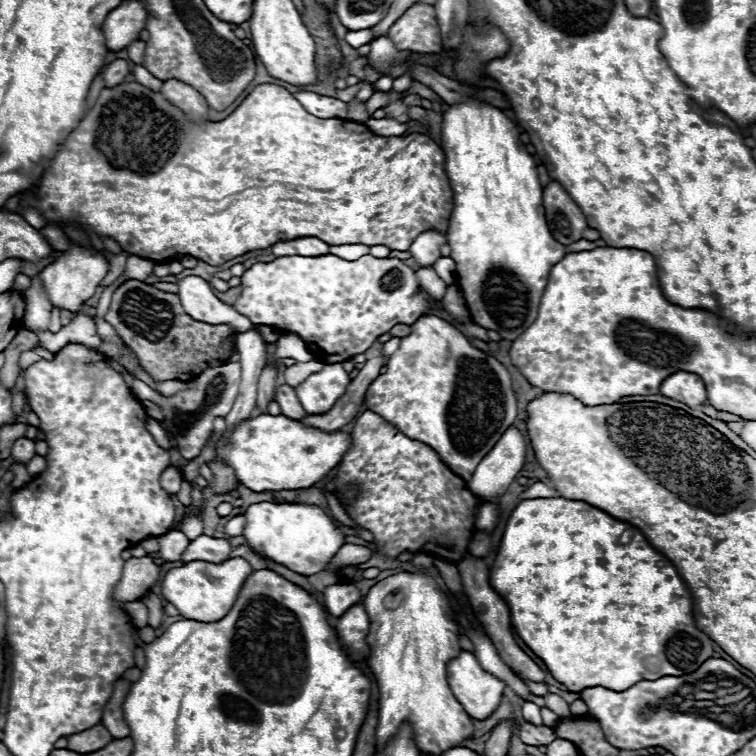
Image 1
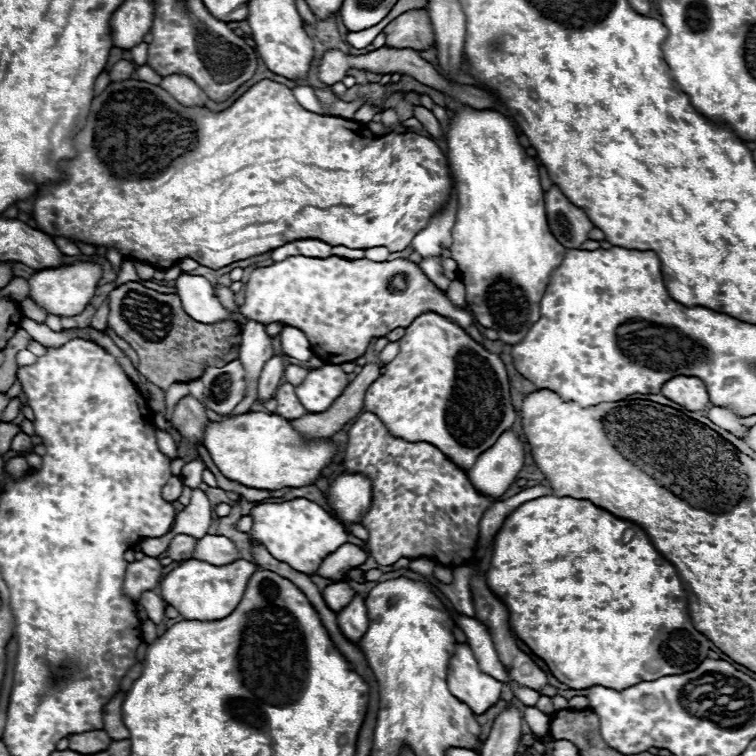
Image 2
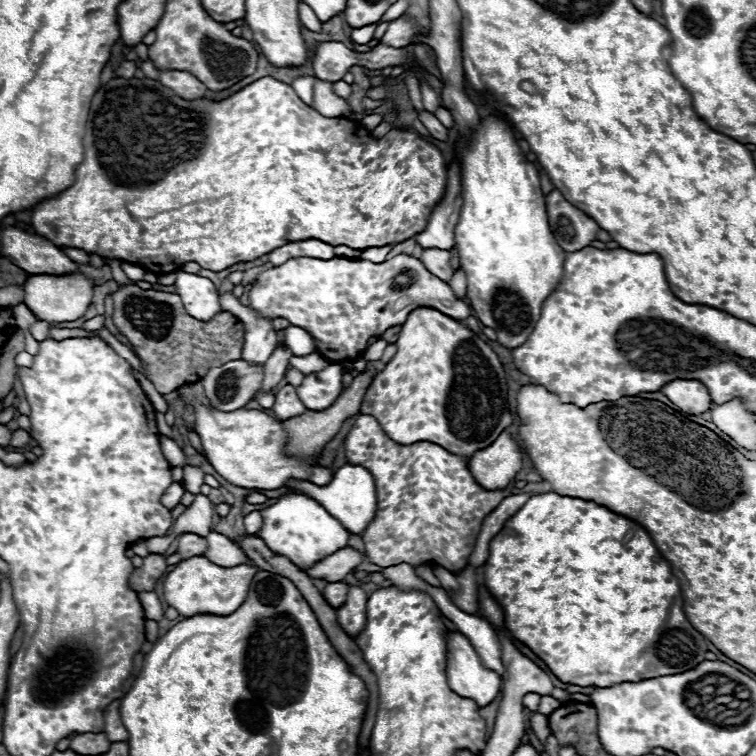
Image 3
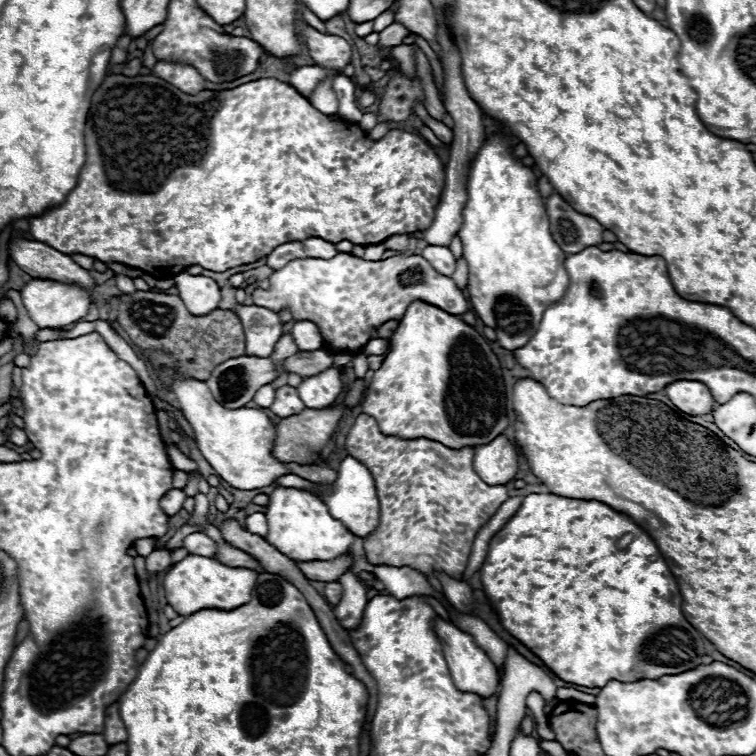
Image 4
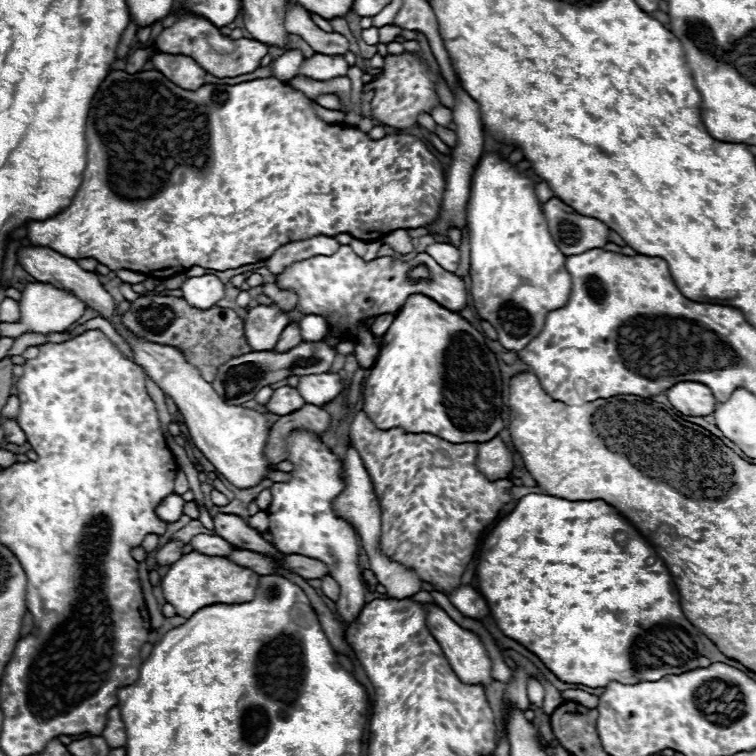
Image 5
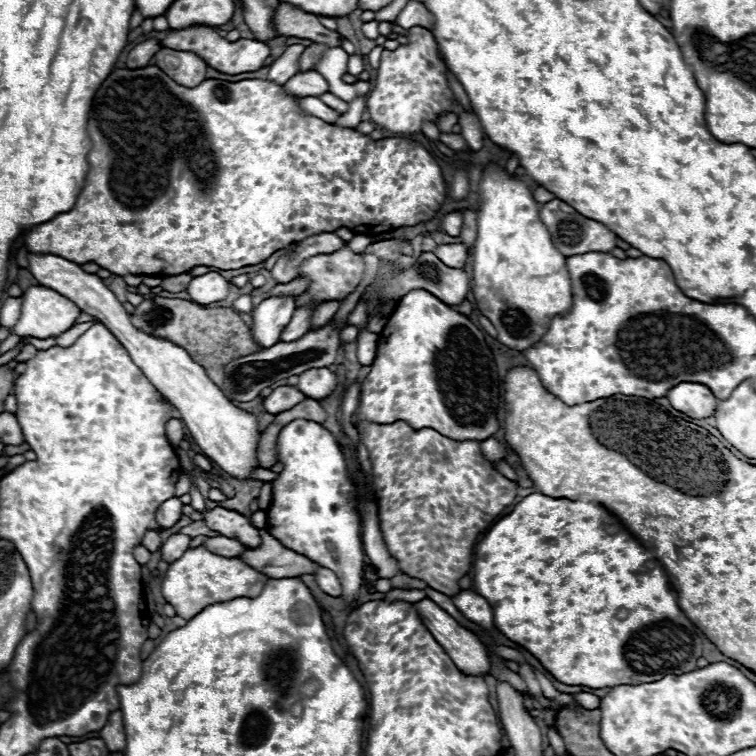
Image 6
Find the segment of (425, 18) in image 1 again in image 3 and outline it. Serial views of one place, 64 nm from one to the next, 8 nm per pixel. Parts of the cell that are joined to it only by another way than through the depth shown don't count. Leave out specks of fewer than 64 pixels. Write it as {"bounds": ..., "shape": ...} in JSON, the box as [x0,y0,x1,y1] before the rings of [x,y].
{"bounds":[380,18,422,48],"shape":[[[396,18],[388,24],[388,30],[386,34],[382,36],[380,44],[386,44],[386,46],[394,46],[394,48],[402,48],[402,46],[408,46],[412,44],[412,38],[422,34],[410,20],[406,18]]]}

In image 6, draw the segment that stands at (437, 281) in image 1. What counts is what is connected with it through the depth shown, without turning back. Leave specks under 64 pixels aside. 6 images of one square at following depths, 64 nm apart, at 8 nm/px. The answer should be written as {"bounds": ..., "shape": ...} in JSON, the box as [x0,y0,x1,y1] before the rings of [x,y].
{"bounds":[434,244,470,268],"shape":[[[440,244],[434,254],[438,254],[438,258],[450,268],[464,268],[470,260],[470,252],[464,244]]]}

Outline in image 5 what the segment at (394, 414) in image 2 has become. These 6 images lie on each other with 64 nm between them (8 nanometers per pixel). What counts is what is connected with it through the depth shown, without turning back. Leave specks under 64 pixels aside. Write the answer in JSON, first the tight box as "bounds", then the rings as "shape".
{"bounds":[362,294,502,442],"shape":[[[410,294],[382,336],[378,360],[364,382],[362,412],[378,428],[404,426],[408,432],[430,432],[448,442],[488,442],[502,428],[502,378],[496,356],[486,346],[486,336],[478,332],[458,312],[452,312],[424,294]]]}

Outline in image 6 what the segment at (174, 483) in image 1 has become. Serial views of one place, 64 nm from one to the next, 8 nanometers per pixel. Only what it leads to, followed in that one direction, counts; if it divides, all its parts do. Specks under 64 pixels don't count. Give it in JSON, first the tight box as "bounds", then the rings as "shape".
{"bounds":[156,498,182,528],"shape":[[[168,498],[166,502],[162,502],[162,506],[156,510],[156,522],[158,522],[158,526],[160,528],[170,528],[170,526],[174,526],[178,520],[180,520],[180,516],[182,516],[182,502],[180,502],[180,498]]]}

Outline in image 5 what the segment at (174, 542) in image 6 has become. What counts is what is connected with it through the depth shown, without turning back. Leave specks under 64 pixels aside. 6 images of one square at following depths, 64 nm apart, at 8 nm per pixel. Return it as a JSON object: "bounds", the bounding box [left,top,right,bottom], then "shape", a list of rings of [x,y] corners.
{"bounds":[156,540,184,566],"shape":[[[170,540],[170,542],[166,542],[166,544],[156,552],[156,562],[158,562],[160,566],[174,564],[174,562],[182,556],[182,548],[184,548],[184,542],[180,542],[180,540]]]}

